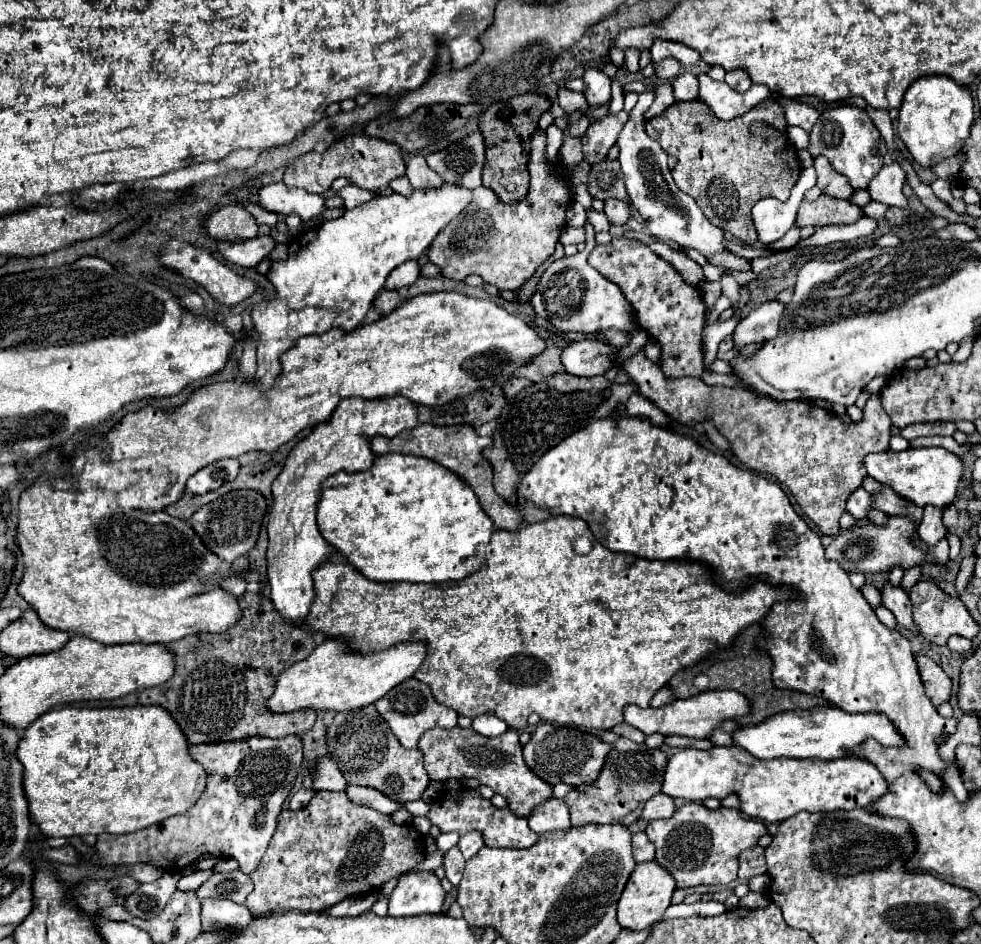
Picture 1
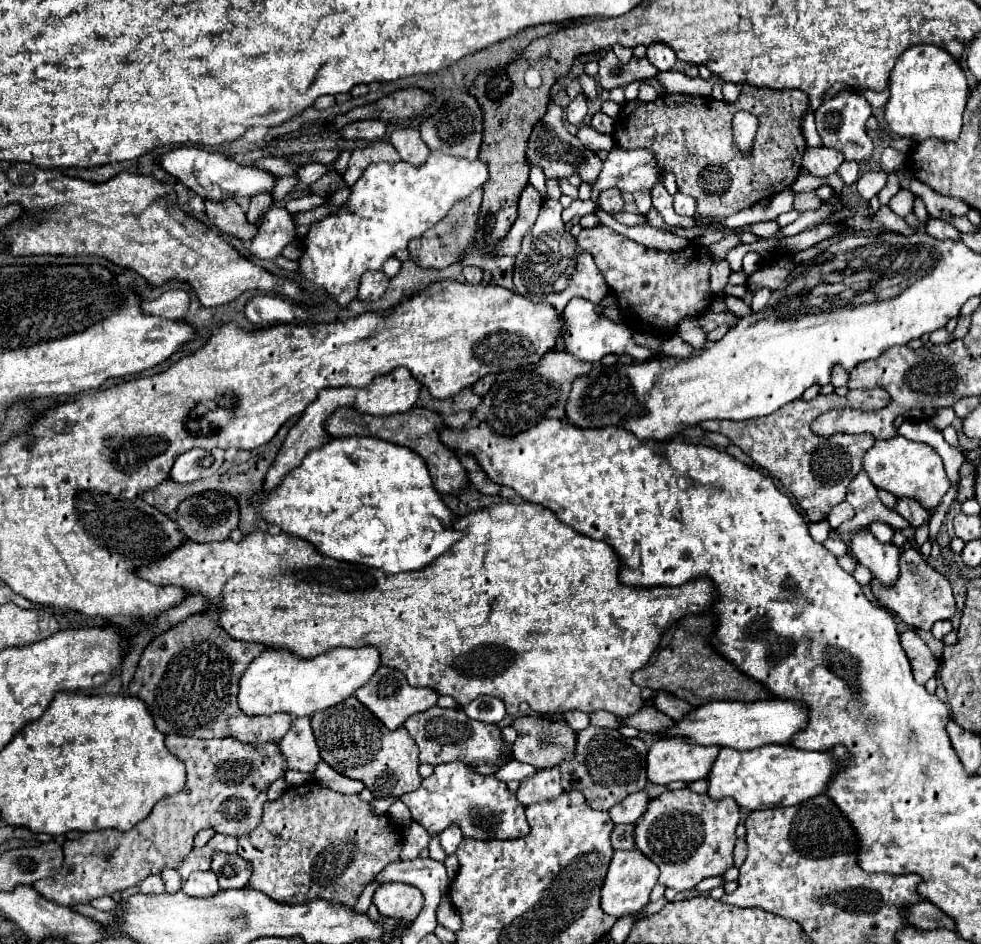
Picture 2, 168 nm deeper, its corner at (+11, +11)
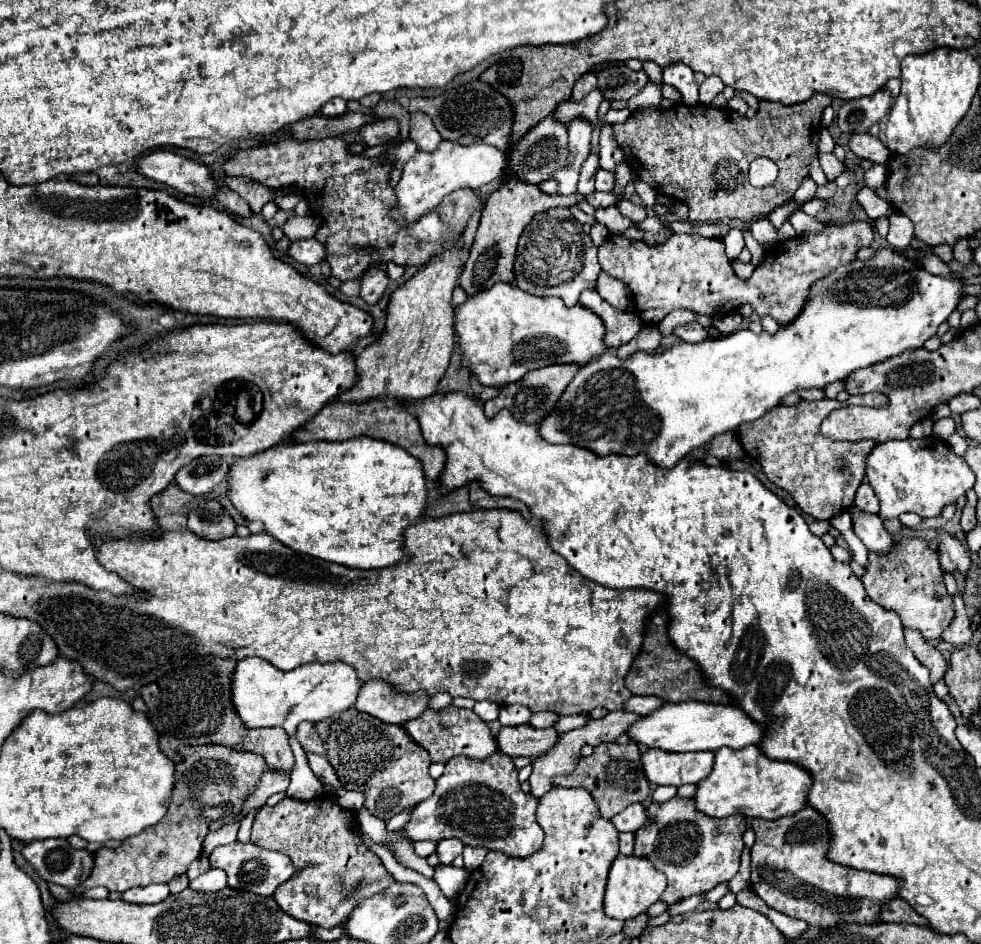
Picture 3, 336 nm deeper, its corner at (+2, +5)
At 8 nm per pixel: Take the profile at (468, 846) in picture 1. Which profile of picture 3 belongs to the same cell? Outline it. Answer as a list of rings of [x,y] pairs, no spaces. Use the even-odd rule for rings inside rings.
[[[445,839],[437,843],[437,855],[439,855],[439,863],[441,865],[449,865],[457,855],[461,855],[465,849],[465,845],[457,839]]]

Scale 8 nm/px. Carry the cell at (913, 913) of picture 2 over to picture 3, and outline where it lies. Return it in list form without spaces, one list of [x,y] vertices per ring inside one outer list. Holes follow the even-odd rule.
[[[893,899],[889,901],[883,911],[881,911],[881,919],[889,921],[889,923],[915,923],[919,927],[929,927],[929,921],[925,921],[907,901],[903,899]]]

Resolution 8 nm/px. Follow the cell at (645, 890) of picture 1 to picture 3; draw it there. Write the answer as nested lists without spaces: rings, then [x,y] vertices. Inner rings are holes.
[[[617,855],[609,871],[609,881],[605,891],[605,913],[607,917],[621,921],[645,913],[661,897],[665,887],[667,887],[667,877],[659,873],[647,859],[637,855]]]

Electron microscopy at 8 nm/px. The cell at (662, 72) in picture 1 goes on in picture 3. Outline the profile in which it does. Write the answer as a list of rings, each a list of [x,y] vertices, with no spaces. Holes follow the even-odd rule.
[[[623,63],[607,65],[597,75],[599,75],[599,89],[603,91],[605,99],[629,101],[633,95],[637,95],[649,83],[649,77],[643,69],[633,71],[633,69],[625,67]]]

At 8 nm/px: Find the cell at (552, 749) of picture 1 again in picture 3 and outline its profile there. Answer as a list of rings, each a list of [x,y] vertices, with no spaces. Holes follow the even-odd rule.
[[[515,725],[515,727],[501,727],[497,735],[497,747],[501,753],[509,757],[531,757],[537,759],[553,745],[557,745],[559,733],[549,727],[549,729],[535,729],[531,725]]]

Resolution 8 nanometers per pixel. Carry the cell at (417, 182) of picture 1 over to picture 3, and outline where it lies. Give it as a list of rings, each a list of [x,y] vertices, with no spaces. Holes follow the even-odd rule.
[[[411,113],[411,129],[409,129],[409,139],[415,141],[419,151],[431,153],[433,149],[437,149],[441,135],[437,133],[437,129],[433,129],[433,123],[427,115],[423,113]]]

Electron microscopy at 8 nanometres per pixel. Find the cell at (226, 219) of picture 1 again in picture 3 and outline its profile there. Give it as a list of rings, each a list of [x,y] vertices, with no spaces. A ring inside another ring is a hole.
[[[225,189],[221,193],[217,193],[217,201],[229,211],[229,213],[235,213],[235,215],[241,215],[241,217],[247,217],[251,215],[251,209],[249,205],[231,189]]]

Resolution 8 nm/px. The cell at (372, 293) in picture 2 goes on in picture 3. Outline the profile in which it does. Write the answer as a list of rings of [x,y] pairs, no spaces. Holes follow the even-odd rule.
[[[371,267],[361,277],[361,297],[363,297],[363,301],[367,301],[369,305],[375,305],[381,299],[383,291],[387,289],[387,283],[389,283],[387,273],[379,267]]]

